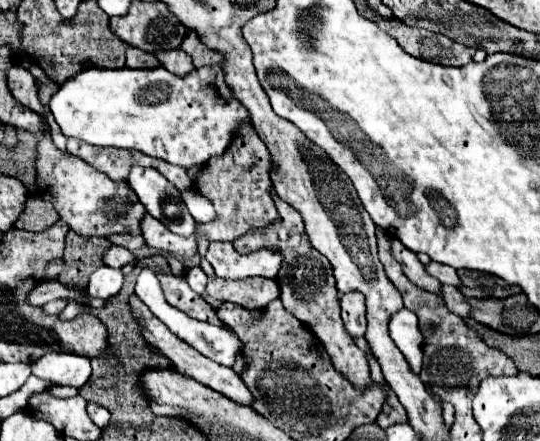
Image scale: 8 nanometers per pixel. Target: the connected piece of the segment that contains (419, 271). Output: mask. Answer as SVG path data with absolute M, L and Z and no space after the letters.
M391 239L391 251L393 251L393 257L401 263L403 273L407 275L407 279L411 283L415 283L417 287L421 287L425 291L441 295L441 283L425 271L425 265L417 259L417 255L411 253L407 247L403 247L403 243L399 239Z

